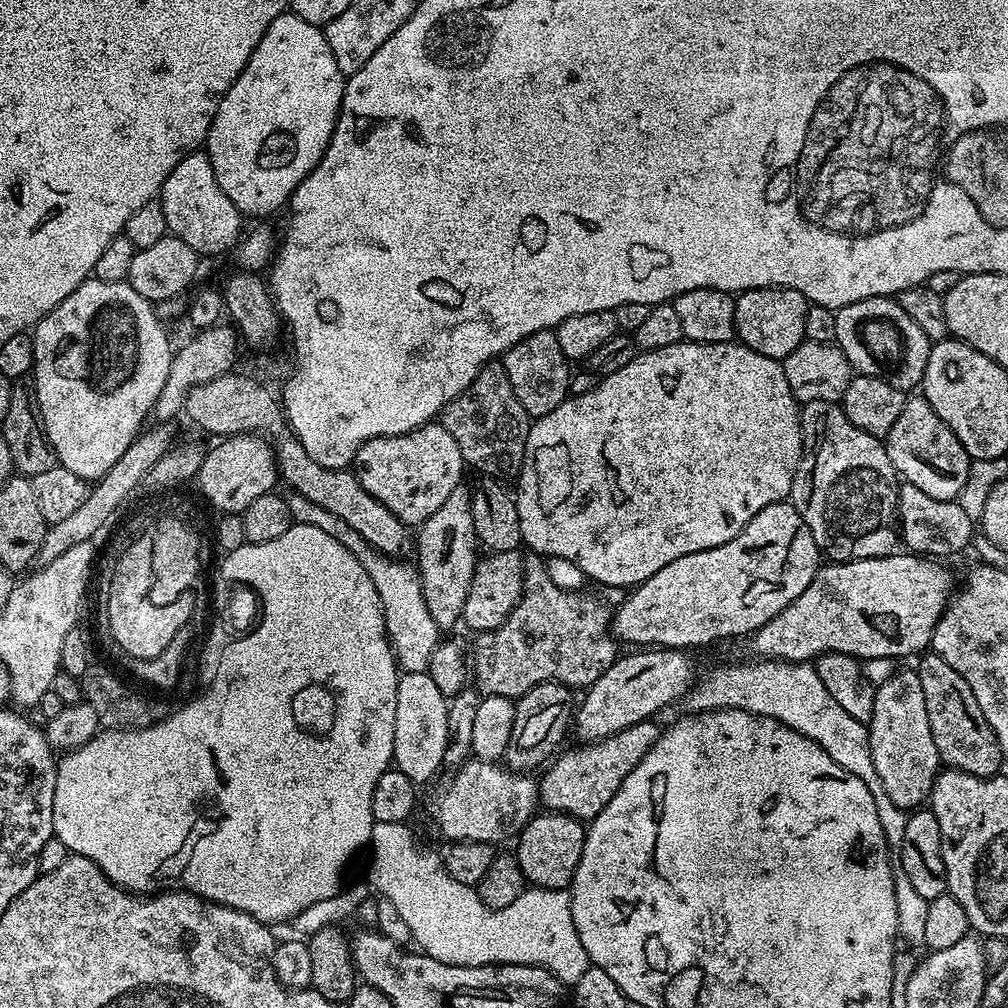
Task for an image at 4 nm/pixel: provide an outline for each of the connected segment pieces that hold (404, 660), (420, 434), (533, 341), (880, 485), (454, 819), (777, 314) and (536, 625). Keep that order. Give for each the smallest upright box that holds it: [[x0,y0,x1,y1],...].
[[287,492,442,672],[354,422,466,526],[502,331,570,418],[790,402,901,564],[432,758,538,845],[734,288,809,361],[470,555,625,698]]

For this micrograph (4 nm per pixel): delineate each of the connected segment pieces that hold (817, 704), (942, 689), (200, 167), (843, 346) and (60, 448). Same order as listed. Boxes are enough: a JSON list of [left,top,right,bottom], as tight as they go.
[[682,658,909,834],[915,654,1006,776],[158,151,242,258],[834,296,932,394],[30,278,174,482]]

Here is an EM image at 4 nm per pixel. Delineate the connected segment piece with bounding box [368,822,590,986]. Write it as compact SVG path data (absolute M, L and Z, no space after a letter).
M375 822L372 826L372 861L368 864L368 880L377 892L392 903L396 916L408 927L417 949L424 955L450 966L486 966L487 964L525 964L546 969L559 978L565 986L575 986L578 978L586 974L590 966L586 950L582 950L582 938L574 930L572 898L565 890L525 887L521 896L514 898L510 906L487 908L480 900L480 893L473 885L450 878L444 869L443 859L432 852L423 852L412 844L412 832L402 822Z

